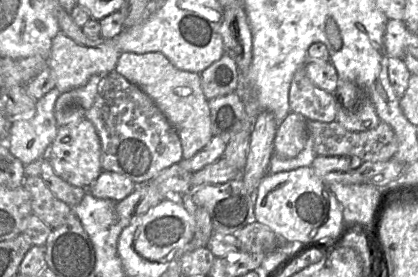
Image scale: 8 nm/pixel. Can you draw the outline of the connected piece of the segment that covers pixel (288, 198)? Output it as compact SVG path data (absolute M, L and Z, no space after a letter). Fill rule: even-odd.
M311 167L266 175L254 195L254 215L256 221L288 242L334 241L344 227L340 203Z

